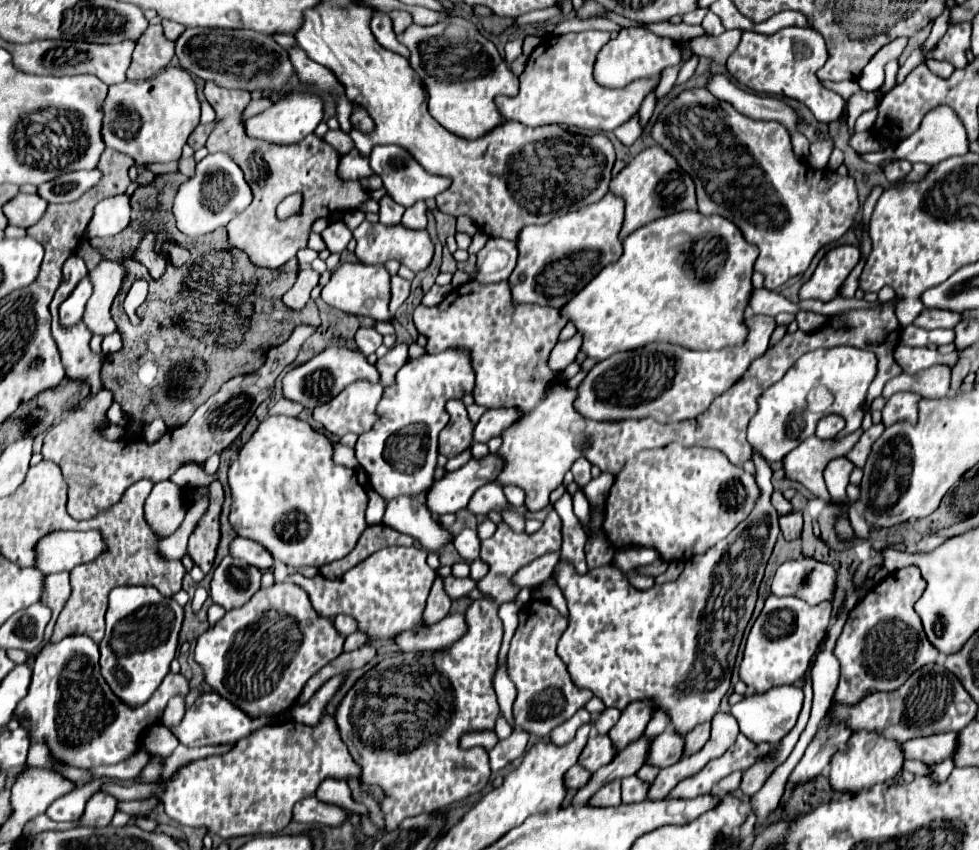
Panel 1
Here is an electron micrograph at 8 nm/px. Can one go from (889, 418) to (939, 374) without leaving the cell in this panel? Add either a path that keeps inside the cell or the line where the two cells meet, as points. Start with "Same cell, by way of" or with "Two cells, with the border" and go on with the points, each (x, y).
Two cells, with the border (887, 398), (890, 398), (892, 395), (895, 395), (899, 392), (919, 393), (920, 395), (922, 395), (923, 398)

